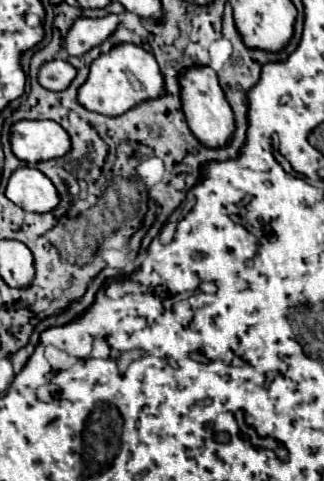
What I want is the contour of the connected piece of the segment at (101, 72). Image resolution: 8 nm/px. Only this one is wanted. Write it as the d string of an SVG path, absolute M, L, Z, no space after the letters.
M121 44L115 46L111 52L101 54L93 64L87 82L79 88L79 102L91 112L103 116L121 116L123 112L143 104L143 100L153 100L165 96L165 84L159 70L159 64L151 56L151 52L135 46L135 44Z

